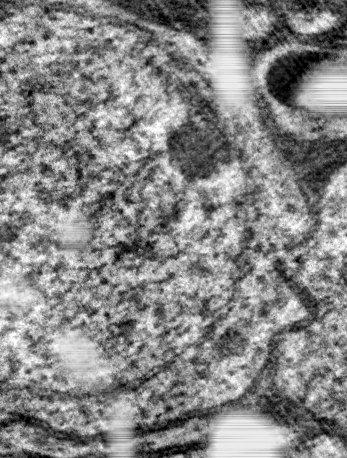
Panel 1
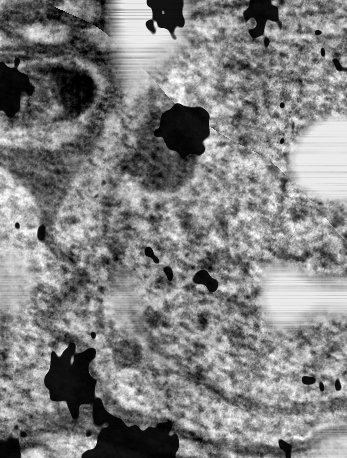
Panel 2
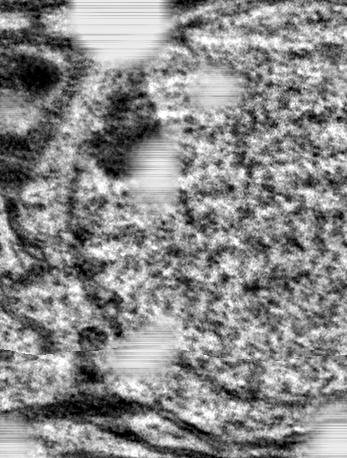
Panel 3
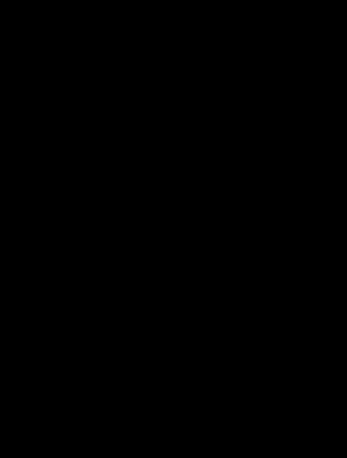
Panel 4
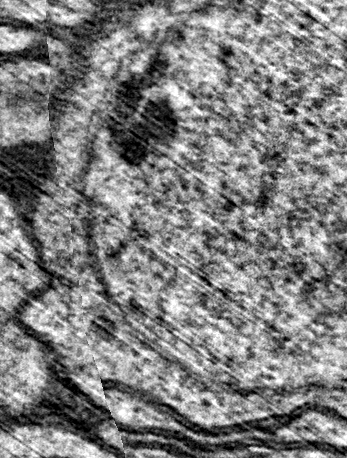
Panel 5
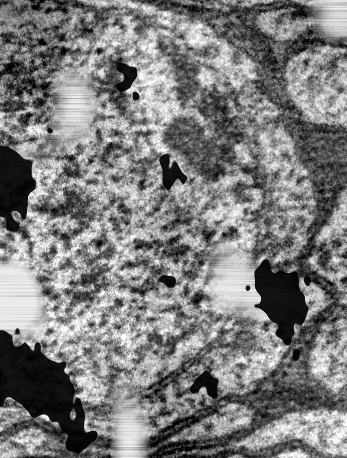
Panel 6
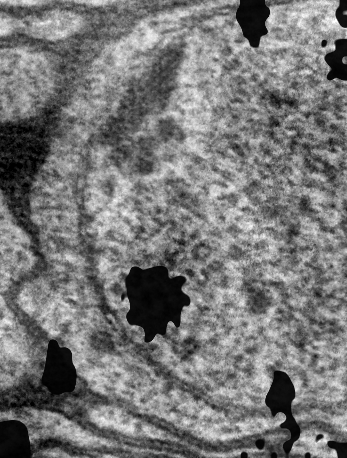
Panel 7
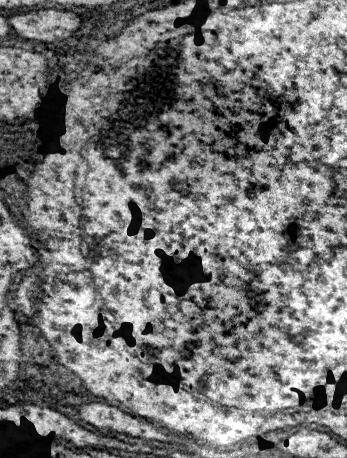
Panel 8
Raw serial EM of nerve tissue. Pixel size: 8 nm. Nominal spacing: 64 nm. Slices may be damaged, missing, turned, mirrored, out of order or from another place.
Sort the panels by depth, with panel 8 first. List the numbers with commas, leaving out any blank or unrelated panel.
8, 7, 6, 5, 3, 2, 1

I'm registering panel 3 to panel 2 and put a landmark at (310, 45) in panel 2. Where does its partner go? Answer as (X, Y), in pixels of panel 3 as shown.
(309, 53)

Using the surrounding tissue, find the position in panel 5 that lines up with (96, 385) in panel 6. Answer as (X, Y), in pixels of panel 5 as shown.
(247, 370)

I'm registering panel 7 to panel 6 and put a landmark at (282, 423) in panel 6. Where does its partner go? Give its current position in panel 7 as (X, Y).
(64, 423)

